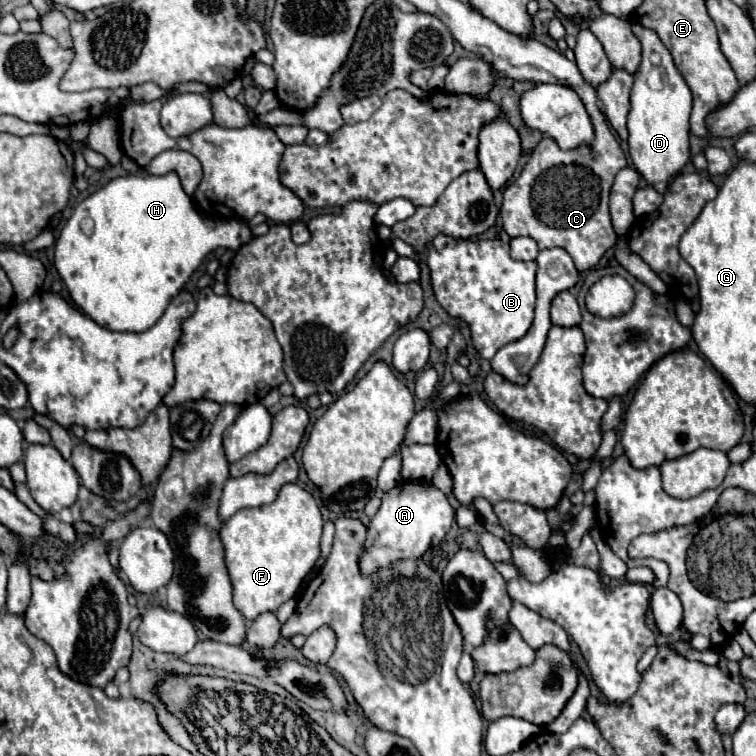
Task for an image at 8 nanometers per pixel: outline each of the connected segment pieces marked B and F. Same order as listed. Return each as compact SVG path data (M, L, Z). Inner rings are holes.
M437 234L429 246L427 246L427 264L431 270L431 286L435 292L437 302L447 310L451 318L459 318L467 322L473 338L473 346L483 358L493 358L495 352L509 344L519 340L521 336L527 334L533 322L533 310L535 310L535 272L537 264L535 262L521 262L513 260L509 256L509 244L501 240L457 240L445 234Z
M285 484L279 490L275 502L259 508L243 508L225 522L225 526L221 528L221 540L225 546L225 562L233 584L233 604L247 620L255 620L263 612L277 612L283 602L291 600L297 594L301 582L319 558L321 528L323 518L313 496L297 484Z

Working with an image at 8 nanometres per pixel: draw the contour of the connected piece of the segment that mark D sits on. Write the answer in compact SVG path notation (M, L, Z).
M633 22L633 34L643 44L643 60L639 70L635 72L635 84L631 90L631 112L627 120L629 128L629 156L635 164L635 170L653 186L659 194L665 194L671 186L671 180L683 170L689 162L689 114L691 114L691 92L675 68L675 62L659 36L639 24Z

